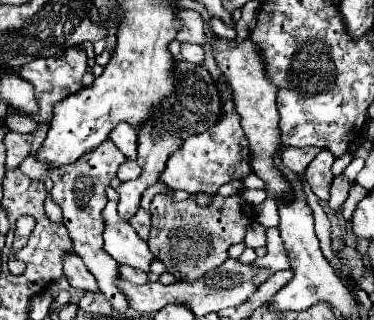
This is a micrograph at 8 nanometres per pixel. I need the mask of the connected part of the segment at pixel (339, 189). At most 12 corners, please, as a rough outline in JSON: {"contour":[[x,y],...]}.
{"contour":[[335,176],[329,192],[329,208],[339,212],[353,184]]}

